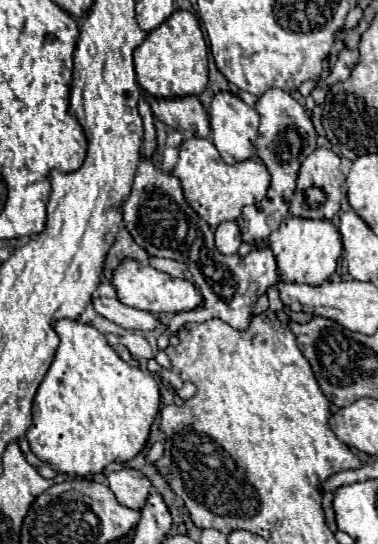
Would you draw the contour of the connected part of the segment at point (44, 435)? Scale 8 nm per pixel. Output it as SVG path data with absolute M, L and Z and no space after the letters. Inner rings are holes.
M58 320L54 322L54 330L60 336L60 346L36 392L32 406L32 426L26 432L26 440L30 442L30 450L52 470L72 478L90 478L94 474L102 474L110 462L132 460L146 446L150 426L160 408L158 384L150 372L142 372L140 368L126 364L110 348L104 334L100 334L94 326L74 320Z

